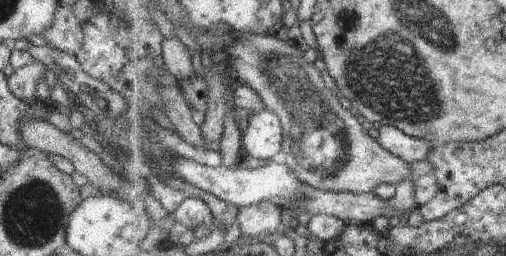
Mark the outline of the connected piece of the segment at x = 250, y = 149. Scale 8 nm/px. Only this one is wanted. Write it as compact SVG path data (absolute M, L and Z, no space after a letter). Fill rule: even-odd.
M271 110L252 113L247 118L248 126L243 131L242 145L246 155L259 159L281 158L283 127L279 116Z

